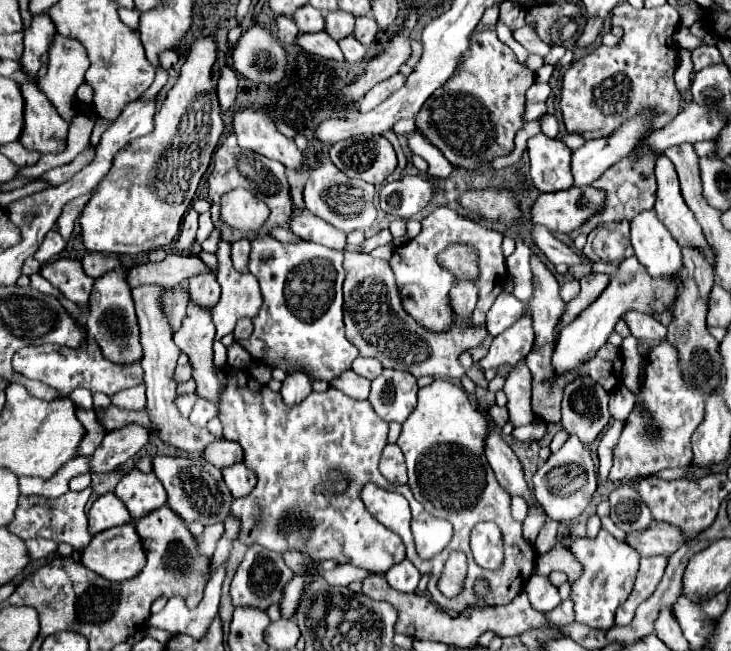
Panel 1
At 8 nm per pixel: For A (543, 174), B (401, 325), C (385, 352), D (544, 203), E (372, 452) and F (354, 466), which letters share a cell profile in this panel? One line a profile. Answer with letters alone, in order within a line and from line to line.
A
B C
D
E F

